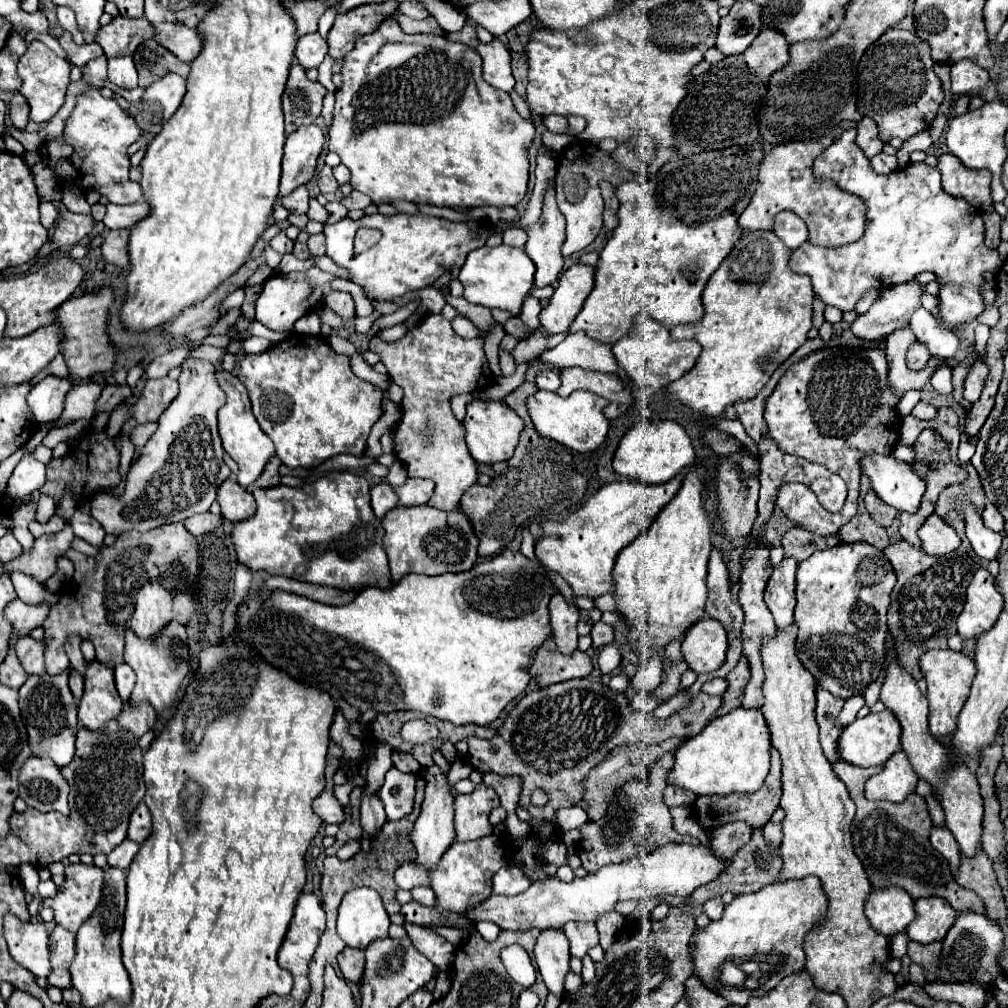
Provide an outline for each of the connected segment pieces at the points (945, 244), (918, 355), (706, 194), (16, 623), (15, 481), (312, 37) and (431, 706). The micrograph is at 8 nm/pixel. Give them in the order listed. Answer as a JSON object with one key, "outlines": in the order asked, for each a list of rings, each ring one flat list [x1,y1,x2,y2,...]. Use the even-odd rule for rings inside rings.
{"outlines":[[[845,130,817,160,813,168,815,176,835,180,841,190,847,190,851,194,857,194,863,198,867,206,867,226,861,240,853,244,845,244,839,248,823,248,813,246,809,242,801,244,797,250,793,250,789,266,797,274,807,274,813,282,813,290,817,296,829,304,837,306,839,310,853,310,857,300,871,288,885,288,895,286,913,280,919,272,931,270,937,274,937,280,941,284,941,304,939,304,939,318,945,328,953,330,965,324,971,324,985,308,981,298,981,284,983,284,983,272,999,272,1003,266,1003,260,995,250,989,250,985,246,985,226,981,212,975,212,963,198,955,198,947,194,941,186,941,172,933,166,927,166,925,162,913,162,903,170,895,170,889,176,887,174,875,174,871,170,871,164,867,156,857,148,855,144,855,130]],[[915,340,915,342,909,346,909,350,907,350,909,370,921,370,921,368,925,368,925,364,929,362,929,358,931,358,929,348,927,348,923,342,919,342,919,340]],[[733,146,733,148,727,148,727,150,711,150,711,152,705,152,705,154,699,154,699,156,689,156,689,158,677,158,677,160,671,160,667,162,655,176,651,178,645,178,645,180,629,180,629,182,623,182,615,188,615,196,619,200,619,212,617,212,617,218,619,218,619,224,617,228,613,230,611,238,607,240,605,248,601,250,601,262,597,262,597,276,595,276,595,288,593,292,589,294,583,310,577,314,575,322,571,324,569,332,577,332,577,330,583,330,589,338,593,340,599,340,599,342,607,342,607,344,613,344,617,342,619,338,623,338,631,326,633,326,633,318,641,312,641,310,647,310,659,324,663,324,665,328,675,328,679,324,691,324,691,322,699,322,703,318,703,304,701,304,701,292,707,284,707,280,711,278,711,274,719,268,719,264,725,260,725,256,731,252,731,248,735,246,737,238,741,238,743,230,739,228,737,224,737,218,739,214,747,208,753,192,755,192,755,184,757,184,757,172,759,172,759,164,765,156,765,150,755,150,753,146]],[[19,598,9,602,7,608,5,608,5,616,13,624,15,636,27,636,33,628,43,624,47,614,49,614,49,604,31,606,31,604,25,604]],[[25,454,21,462,15,466,15,472,7,486,7,494,25,498,27,494,39,490,43,482,45,482,45,464,35,460,35,456]],[[319,32,305,34,299,38,295,58,303,68,317,68,327,56,327,42,319,36]],[[503,550,501,554,493,556,491,560,483,560,477,562,469,572,461,572,461,574,441,574,441,576,421,576,421,574,409,574,403,576,397,584,393,584,391,590,377,590,377,588,367,588,361,590,361,596,357,596,357,600,353,600,347,606,325,606,319,604,315,600,297,596,297,594,289,594,289,592,273,592,271,598,267,598,265,602,259,600,255,594,249,596,247,602,243,602,239,606,237,612,237,630,235,636,245,638,247,642,251,642,257,652,273,666,281,668,283,672,287,672,289,676,293,676,295,680,315,686,319,690,325,690,327,694,331,694,333,700,345,700,351,706,359,708,361,712,373,708,377,712,397,712,397,710,419,710,423,714,435,716,439,720,447,720,453,724,479,724,479,726,487,726,493,720,499,718,499,714,503,712,503,708,517,698,521,692,525,692,531,674,531,662,533,656,537,654,537,648,553,636,553,628,549,624,549,600,553,594,557,594,557,586,553,584,553,580,549,578,549,574,545,572,543,566,539,566,539,562,529,560,527,556,523,556,521,552,513,552,513,550]]]}

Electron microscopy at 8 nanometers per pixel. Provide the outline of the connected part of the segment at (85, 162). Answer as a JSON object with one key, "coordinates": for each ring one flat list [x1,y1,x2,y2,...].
{"coordinates":[[102,55,90,61,82,68,82,78,85,88,75,102,73,112,65,120,63,140,65,144,75,148,75,154,57,160,53,166,53,178,63,188,73,192,75,196,83,196,89,190,97,190,107,196,113,204,133,204,141,198,141,186,129,182,131,162,127,158,127,148,139,138,141,130,135,124,133,116,119,108,115,100,107,100,101,96,100,89,107,80,107,58]]}

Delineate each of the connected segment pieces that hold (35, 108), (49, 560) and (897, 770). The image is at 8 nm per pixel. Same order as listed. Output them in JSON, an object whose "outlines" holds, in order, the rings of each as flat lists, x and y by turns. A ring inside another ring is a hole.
{"outlines":[[[31,42,27,52,19,58,17,62,17,74,19,78,23,80,19,92,25,96,29,108,31,108,31,114,29,114,29,120,33,122,47,122,65,102,65,90,69,86,69,72,71,72,71,64,57,56,53,50,49,50,45,44,41,42]],[[67,524,59,534,49,534,45,538,37,538,31,550,25,550,17,560,5,562,3,572,21,572,35,580,47,580,57,570,57,558,71,548,73,530]],[[903,750,895,752,883,766,883,770,871,776,865,782,865,798,867,800,887,800,887,802,903,802,909,794,915,792,917,774,913,772,909,758]]]}

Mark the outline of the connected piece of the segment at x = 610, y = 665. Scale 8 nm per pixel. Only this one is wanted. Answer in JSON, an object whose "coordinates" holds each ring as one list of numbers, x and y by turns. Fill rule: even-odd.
{"coordinates":[[615,644,605,646,605,648,599,652,597,664,599,664,601,674,611,674,611,672,613,672,615,668,619,668,619,664,621,664,621,652,619,652,619,648,617,648]]}

